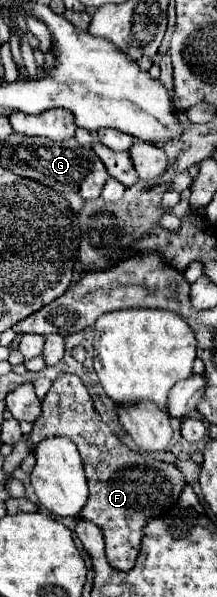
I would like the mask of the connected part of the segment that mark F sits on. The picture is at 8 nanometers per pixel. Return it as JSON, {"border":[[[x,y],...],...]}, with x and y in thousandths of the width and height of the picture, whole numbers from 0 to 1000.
{"border":[[[281,625],[263,631],[189,682],[198,692],[152,709],[152,722],[134,729],[143,745],[253,729],[318,732],[355,745],[410,809],[410,832],[392,853],[373,853],[373,869],[447,876],[475,889],[502,946],[548,956],[604,953],[641,930],[659,879],[687,869],[733,866],[797,839],[825,836],[853,812],[843,792],[788,776],[696,762],[668,765],[659,759],[576,749],[465,705],[373,635],[327,625]]]}

